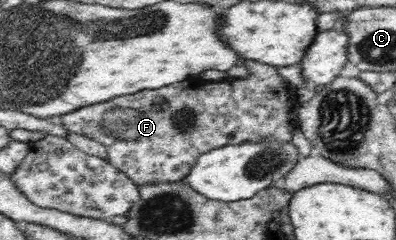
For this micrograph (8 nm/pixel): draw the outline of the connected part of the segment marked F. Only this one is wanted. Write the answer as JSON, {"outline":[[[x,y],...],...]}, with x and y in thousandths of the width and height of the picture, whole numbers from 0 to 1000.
{"outline":[[[616,250],[614,271],[626,304],[606,329],[576,317],[558,342],[515,342],[480,325],[399,375],[341,383],[268,425],[230,433],[157,479],[146,500],[174,550],[217,563],[265,604],[270,663],[343,767],[455,758],[480,717],[500,654],[518,633],[611,596],[732,596],[740,575],[737,550],[758,538],[750,492],[758,417],[750,375],[707,313],[705,279],[644,250]]]}

